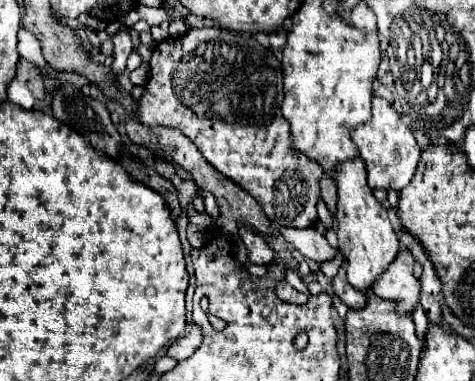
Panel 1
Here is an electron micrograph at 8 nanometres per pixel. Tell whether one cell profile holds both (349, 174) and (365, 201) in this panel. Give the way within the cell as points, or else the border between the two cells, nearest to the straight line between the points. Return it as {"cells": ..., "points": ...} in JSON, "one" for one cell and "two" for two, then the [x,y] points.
{"cells":"one","points":[[361,202]]}

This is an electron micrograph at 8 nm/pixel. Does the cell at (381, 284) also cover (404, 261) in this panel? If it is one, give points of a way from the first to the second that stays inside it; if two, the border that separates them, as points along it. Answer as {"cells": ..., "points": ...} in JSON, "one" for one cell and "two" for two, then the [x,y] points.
{"cells":"one","points":[[392,274]]}

